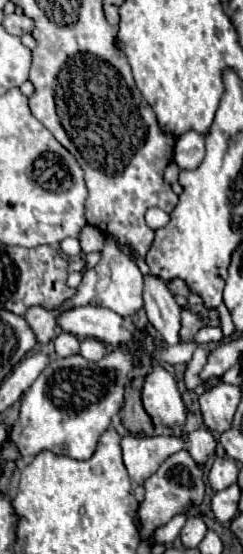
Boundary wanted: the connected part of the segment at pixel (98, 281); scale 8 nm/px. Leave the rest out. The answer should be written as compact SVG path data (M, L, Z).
M109 238L105 240L105 248L99 264L83 274L77 292L73 294L73 298L63 302L59 310L67 310L67 306L87 306L87 304L109 308L121 316L133 316L143 308L143 274L139 272L137 264L129 260Z

